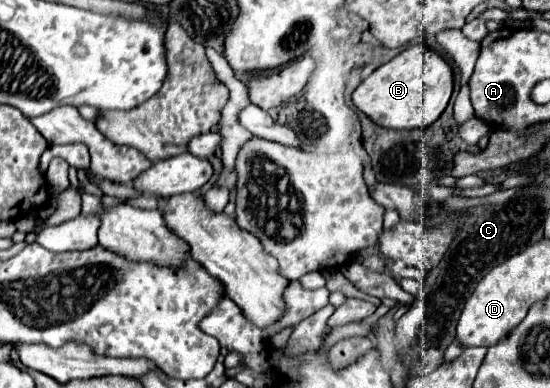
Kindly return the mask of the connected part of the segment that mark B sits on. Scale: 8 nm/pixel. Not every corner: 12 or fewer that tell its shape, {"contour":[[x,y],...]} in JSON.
{"contour":[[414,44],[374,70],[354,106],[390,130],[428,128],[452,68]]}

